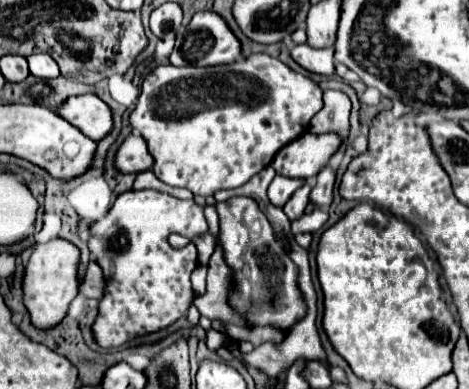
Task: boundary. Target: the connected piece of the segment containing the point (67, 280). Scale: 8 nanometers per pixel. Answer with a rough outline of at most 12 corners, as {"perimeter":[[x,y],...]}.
{"perimeter":[[37,245],[23,299],[35,327],[67,315],[79,289],[79,249]]}

